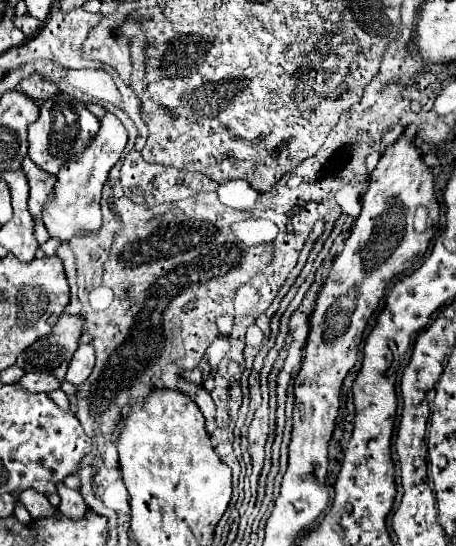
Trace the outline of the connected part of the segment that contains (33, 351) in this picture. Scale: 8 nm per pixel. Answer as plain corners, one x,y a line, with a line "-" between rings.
59,315
53,331
39,339
35,345
31,345
23,355
17,359
17,367
23,371
39,371
49,373
59,379
61,387
69,391
69,385
65,381
67,365
77,349
77,339
81,335
83,319
73,315

